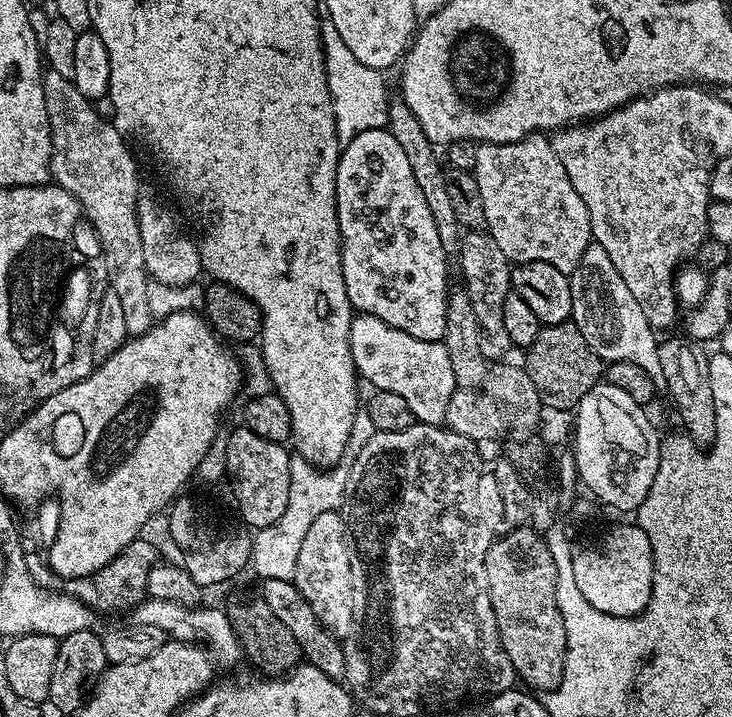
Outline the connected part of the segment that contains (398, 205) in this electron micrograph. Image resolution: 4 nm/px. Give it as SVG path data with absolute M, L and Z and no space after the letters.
M387 128L362 130L340 149L336 209L346 294L357 313L373 316L419 340L443 341L448 309L448 262L426 197L410 170L405 151Z

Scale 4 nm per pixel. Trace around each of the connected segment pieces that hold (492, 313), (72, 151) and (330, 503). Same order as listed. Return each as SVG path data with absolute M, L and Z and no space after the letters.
M468 230L461 235L458 260L464 275L463 291L470 298L470 306L474 306L474 315L478 317L478 326L484 335L484 355L489 358L500 356L513 347L502 318L502 306L506 306L506 298L512 291L513 265L487 230Z
M45 71L44 93L52 135L51 179L74 194L92 223L92 231L95 239L100 241L100 251L106 262L108 288L118 294L118 302L122 302L129 337L146 334L152 329L154 317L148 293L150 277L144 264L140 227L136 221L136 191L140 188L136 160L124 145L125 137L116 129L115 123L104 121L92 109L95 108L93 101L87 100L69 77Z
M293 455L290 464L290 491L286 513L278 518L278 522L255 531L252 539L252 555L250 566L261 579L279 578L292 580L297 566L299 547L302 539L310 530L310 525L318 516L328 511L339 511L345 500L348 466L336 465L324 471L310 463L304 456Z

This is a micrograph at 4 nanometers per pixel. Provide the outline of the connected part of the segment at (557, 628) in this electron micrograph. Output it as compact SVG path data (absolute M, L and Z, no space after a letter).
M531 526L515 528L496 537L486 554L484 565L500 641L514 666L519 683L536 694L551 692L562 682L566 626L558 610L556 567L547 539Z

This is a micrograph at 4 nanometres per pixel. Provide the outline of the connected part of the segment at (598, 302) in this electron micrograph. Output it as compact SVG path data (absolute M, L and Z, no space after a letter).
M591 243L582 254L582 262L570 274L570 294L572 295L571 323L582 330L582 338L600 354L601 360L611 362L634 362L634 366L642 366L646 374L657 386L663 385L662 366L658 363L658 336L646 322L646 314L642 314L642 306L634 294L630 294L626 282L622 282L622 274L614 270L614 262L610 262L606 250L598 243Z

